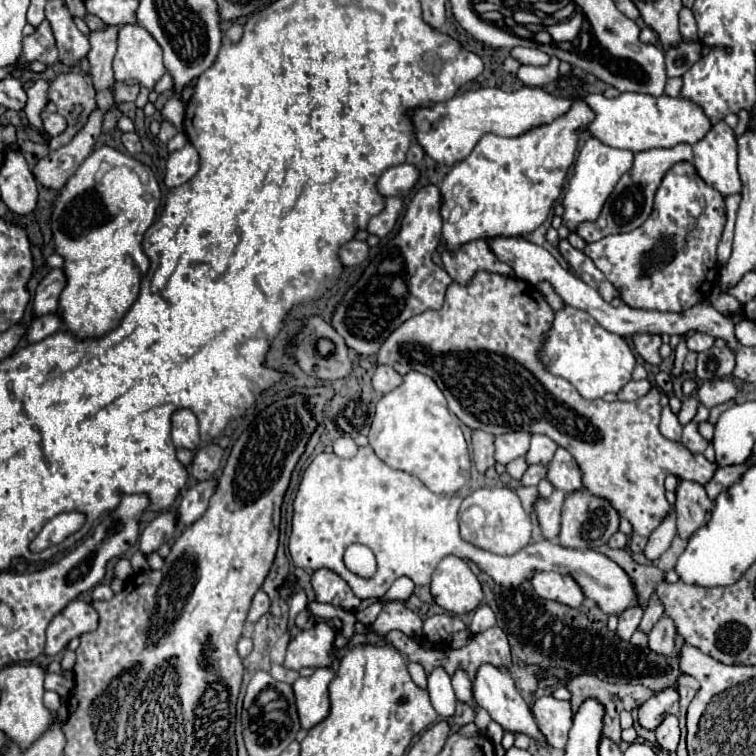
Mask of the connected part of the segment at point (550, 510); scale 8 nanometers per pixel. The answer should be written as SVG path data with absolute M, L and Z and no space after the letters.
M553 490L553 494L549 498L537 500L539 526L541 526L541 532L547 540L553 540L553 538L559 536L563 502L565 502L565 492L561 492L561 490Z

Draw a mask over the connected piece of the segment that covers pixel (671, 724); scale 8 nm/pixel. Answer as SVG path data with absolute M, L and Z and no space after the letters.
M675 716L665 718L657 726L655 736L657 736L657 742L659 742L661 748L665 748L669 752L675 752L677 746L679 746L679 724L677 724L677 718Z

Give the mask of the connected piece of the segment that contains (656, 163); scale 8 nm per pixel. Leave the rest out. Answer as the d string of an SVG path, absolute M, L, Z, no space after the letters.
M677 144L673 148L659 148L659 150L643 150L643 152L635 154L633 168L627 174L623 174L623 178L617 182L617 186L615 186L613 194L607 198L599 218L595 222L581 222L575 232L585 242L597 242L603 236L631 232L631 230L639 228L653 210L653 196L655 196L655 190L661 184L661 178L665 176L665 172L673 164L683 162L683 160L687 160L687 162L693 160L693 150L691 150L689 144Z

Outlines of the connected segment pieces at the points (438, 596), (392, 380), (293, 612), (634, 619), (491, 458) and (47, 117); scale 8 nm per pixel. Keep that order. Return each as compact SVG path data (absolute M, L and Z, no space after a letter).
M445 556L433 572L431 594L435 602L451 614L469 614L479 608L483 600L483 590L467 566L465 560L457 556Z
M377 366L377 368L375 368L373 388L375 388L379 394L385 394L385 392L395 390L401 382L403 382L403 378L401 378L391 366Z
M297 588L297 592L289 600L289 628L295 624L295 616L307 608L307 594L303 588Z
M641 604L627 608L627 610L619 616L617 634L619 634L623 640L629 640L629 638L633 636L633 632L637 630L641 618L643 618L643 606L641 606Z
M473 432L473 462L479 474L485 474L495 466L495 444L493 436L487 432Z
M43 112L43 130L53 138L59 136L67 128L67 120L61 114L47 114Z

